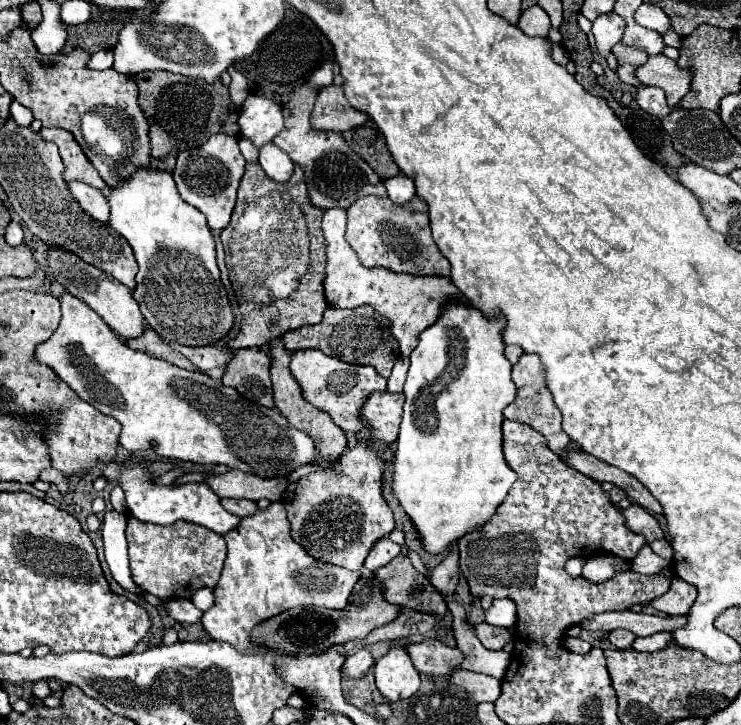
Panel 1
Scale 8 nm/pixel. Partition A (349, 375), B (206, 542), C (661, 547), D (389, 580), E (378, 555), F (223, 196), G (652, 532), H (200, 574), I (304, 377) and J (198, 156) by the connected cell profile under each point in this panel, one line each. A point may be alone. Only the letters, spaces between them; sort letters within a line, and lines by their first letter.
A I
B H
C
D
E
F J
G

